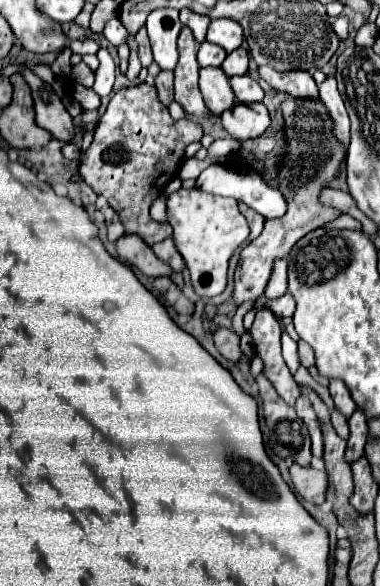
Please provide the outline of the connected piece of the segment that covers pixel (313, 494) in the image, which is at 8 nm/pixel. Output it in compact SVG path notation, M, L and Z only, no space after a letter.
M292 465L290 467L290 479L292 479L294 489L300 497L304 497L306 501L310 501L314 505L324 503L324 495L326 495L326 487L328 487L328 479L326 479L324 469L316 471L314 467Z

